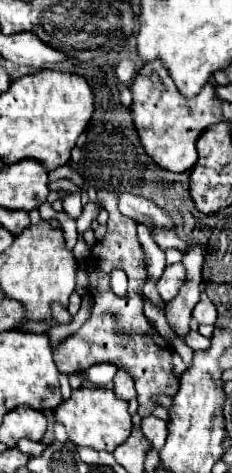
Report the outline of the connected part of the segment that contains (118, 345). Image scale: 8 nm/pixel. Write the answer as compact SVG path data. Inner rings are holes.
M97 190L97 204L109 212L109 222L107 222L105 238L91 248L91 256L89 256L89 264L91 264L89 292L93 296L91 316L73 336L69 336L57 348L53 360L57 362L57 370L65 374L81 374L89 366L101 362L111 362L117 364L117 368L127 370L133 376L139 394L137 396L139 414L141 418L145 418L151 414L151 408L155 406L153 398L157 394L165 394L165 396L177 394L179 380L171 370L171 358L173 358L171 344L163 336L159 336L159 332L149 324L149 320L143 314L143 286L147 280L145 254L137 238L137 222L119 212L117 200L119 200L117 192ZM115 268L125 270L129 278L127 296L123 298L115 296L109 286L109 274Z

